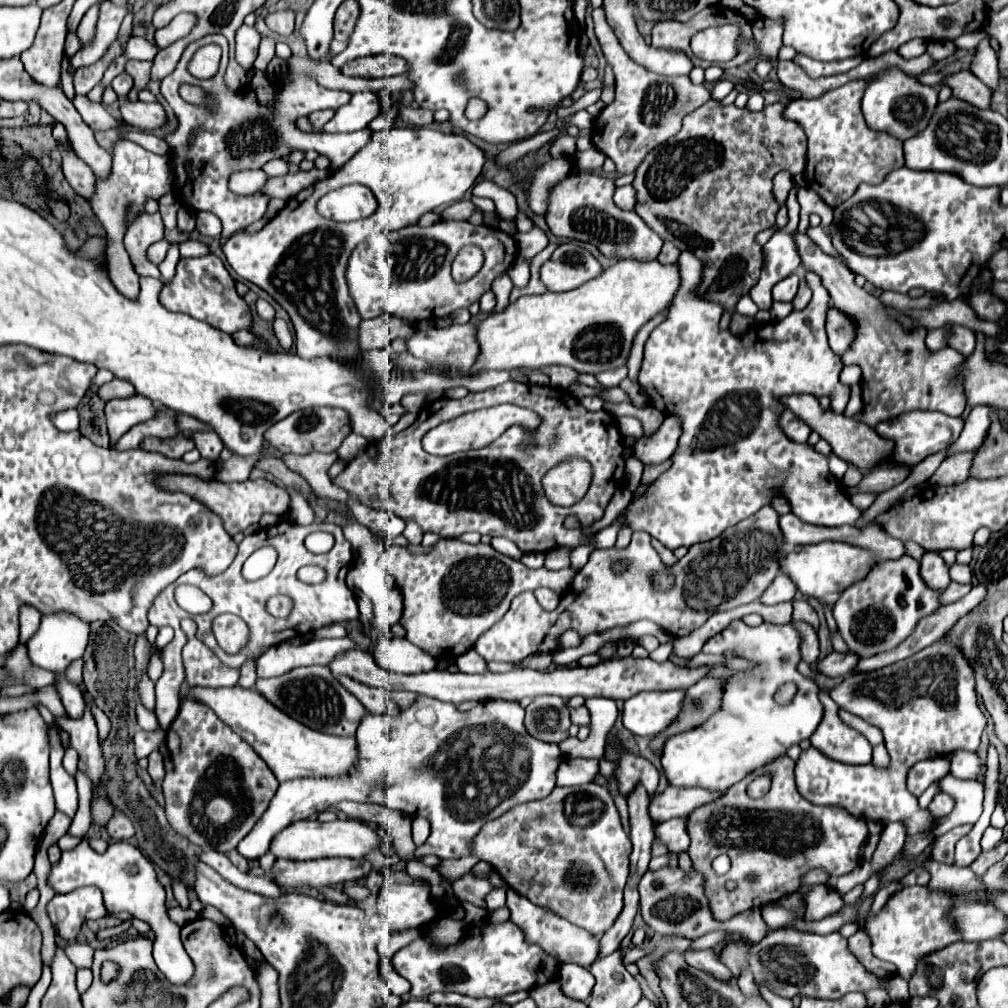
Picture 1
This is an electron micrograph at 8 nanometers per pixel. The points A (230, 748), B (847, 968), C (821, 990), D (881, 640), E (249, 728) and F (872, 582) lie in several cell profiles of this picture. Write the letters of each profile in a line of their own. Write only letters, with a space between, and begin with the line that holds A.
A
B C
D F
E

